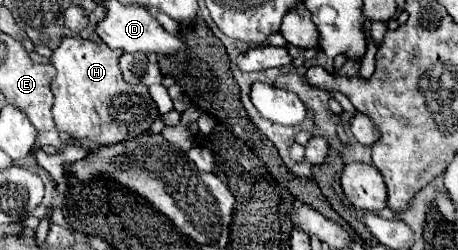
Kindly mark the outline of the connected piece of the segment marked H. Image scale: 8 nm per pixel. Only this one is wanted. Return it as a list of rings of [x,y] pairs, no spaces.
[[[65,38],[53,50],[51,64],[57,70],[51,82],[55,96],[53,118],[61,132],[73,138],[87,138],[95,146],[117,144],[127,136],[137,136],[149,130],[151,118],[157,118],[157,106],[151,100],[147,86],[131,86],[123,80],[117,66],[121,52],[107,48],[107,44],[85,38]]]

